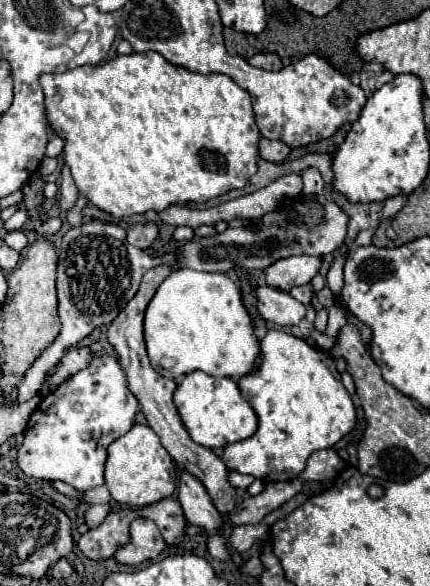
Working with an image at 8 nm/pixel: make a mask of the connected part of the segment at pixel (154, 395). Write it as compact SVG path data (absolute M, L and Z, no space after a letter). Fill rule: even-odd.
M156 266L152 270L148 270L142 278L142 284L140 284L140 290L136 292L136 296L126 304L126 308L116 316L116 320L108 326L108 342L112 344L112 348L116 350L118 354L118 360L120 360L120 366L126 374L126 380L128 380L128 388L130 392L138 398L140 406L142 406L142 414L146 416L148 420L148 426L160 436L164 448L168 450L168 454L178 462L182 464L190 474L194 474L196 478L200 478L200 482L206 486L208 494L212 496L212 502L214 506L220 510L220 512L232 512L234 506L236 506L236 490L230 486L228 482L228 468L226 464L206 446L200 446L196 444L188 430L184 428L178 412L176 412L176 406L172 402L172 394L176 390L176 382L170 380L170 378L164 378L160 376L150 360L148 360L148 354L146 354L146 344L144 344L144 330L142 330L142 320L144 320L144 310L148 306L148 302L152 300L156 288L162 284L162 280L174 272L176 268L172 266ZM224 498L228 498L228 502L222 502Z

